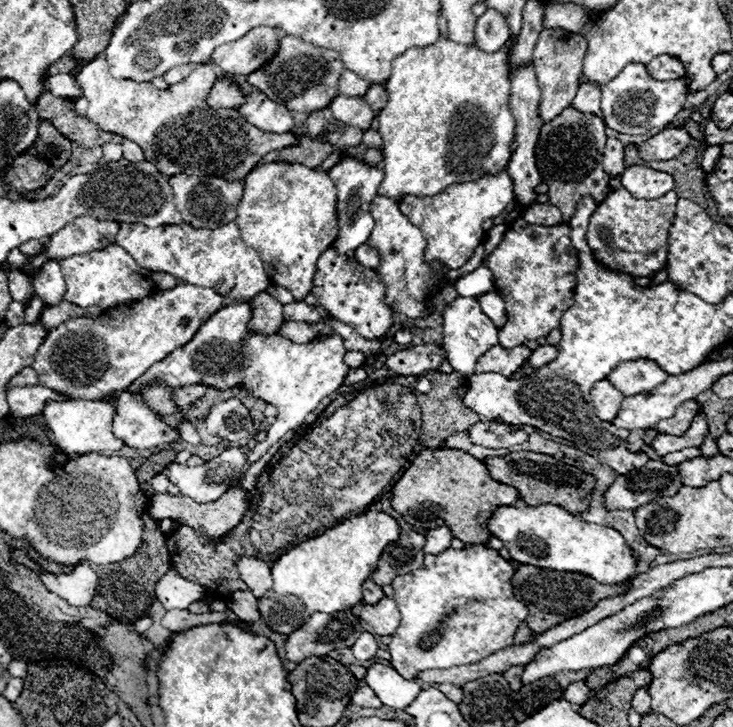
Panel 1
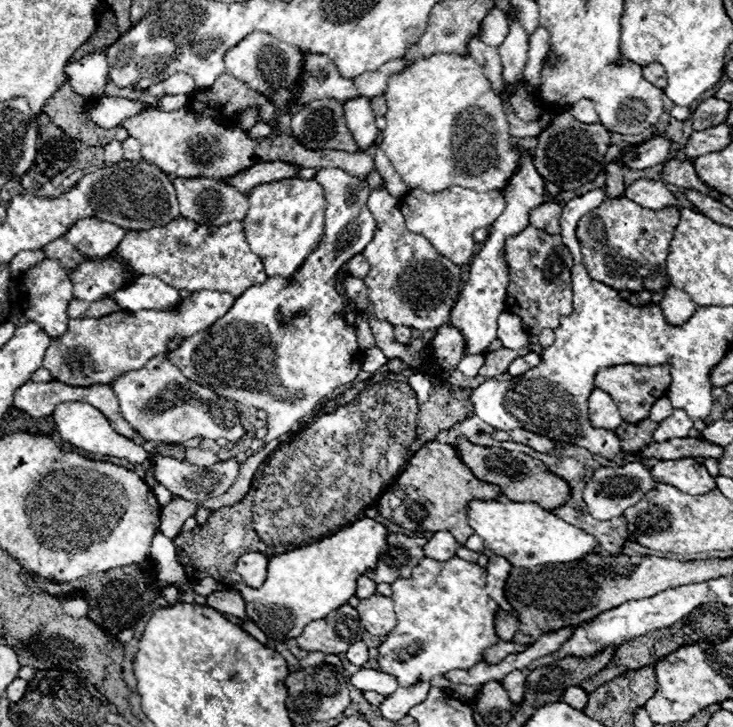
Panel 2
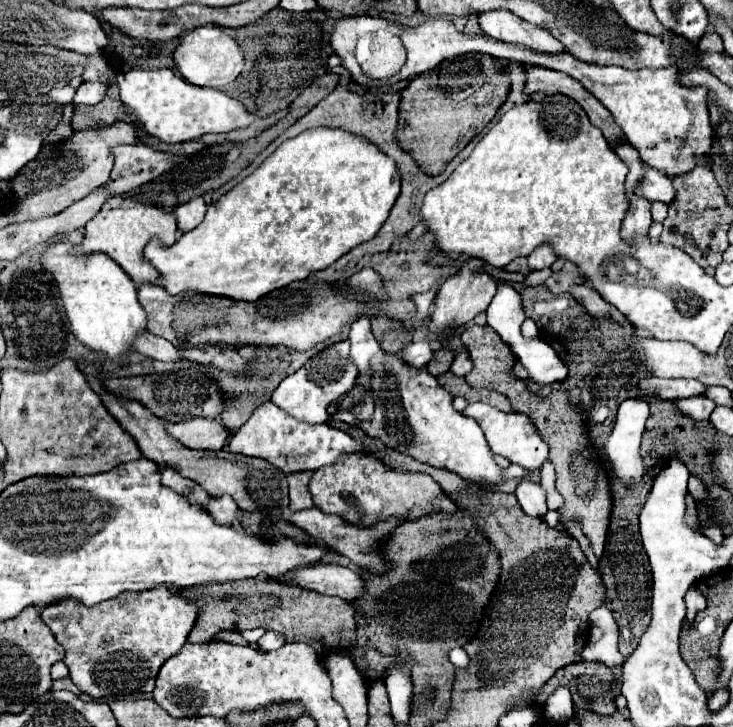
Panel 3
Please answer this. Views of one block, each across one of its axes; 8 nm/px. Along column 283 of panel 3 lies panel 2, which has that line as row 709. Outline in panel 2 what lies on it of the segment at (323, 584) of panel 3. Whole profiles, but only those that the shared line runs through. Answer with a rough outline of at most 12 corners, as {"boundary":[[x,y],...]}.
{"boundary":[[568,688],[562,702],[572,708],[582,710],[588,702],[588,692]]}

